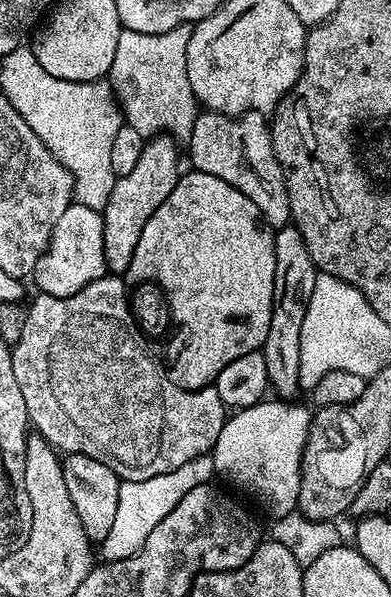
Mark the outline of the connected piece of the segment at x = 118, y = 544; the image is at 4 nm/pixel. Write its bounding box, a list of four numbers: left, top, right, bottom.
[98,454,214,563]

